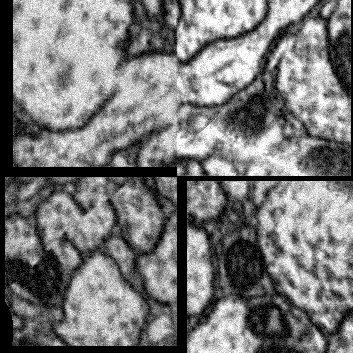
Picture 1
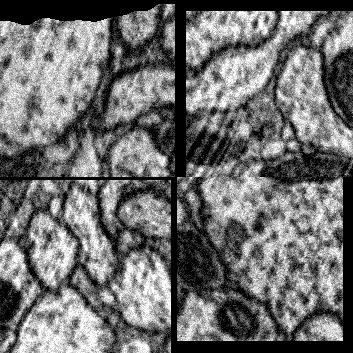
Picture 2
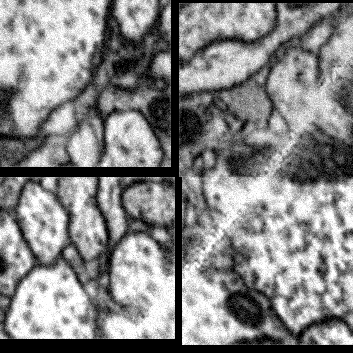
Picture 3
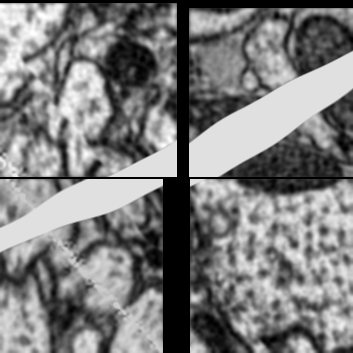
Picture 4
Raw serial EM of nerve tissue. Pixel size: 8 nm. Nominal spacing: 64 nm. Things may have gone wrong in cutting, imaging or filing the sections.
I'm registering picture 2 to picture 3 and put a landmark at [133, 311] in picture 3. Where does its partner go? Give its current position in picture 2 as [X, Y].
[149, 336]

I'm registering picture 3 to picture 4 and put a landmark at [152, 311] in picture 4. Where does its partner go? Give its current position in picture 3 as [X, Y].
[211, 304]

